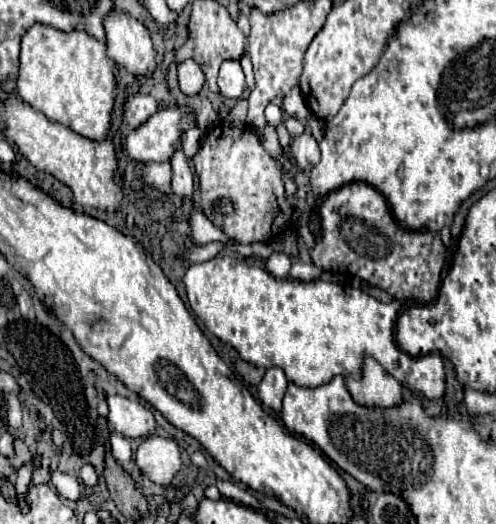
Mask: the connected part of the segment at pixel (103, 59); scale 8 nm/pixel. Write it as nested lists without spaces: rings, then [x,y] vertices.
[[[34,24],[22,38],[20,50],[20,72],[18,72],[18,94],[34,110],[42,112],[50,122],[58,122],[74,130],[76,134],[102,142],[110,132],[110,114],[114,108],[114,76],[116,64],[106,56],[106,44],[98,42],[86,32],[60,32],[50,26]]]

